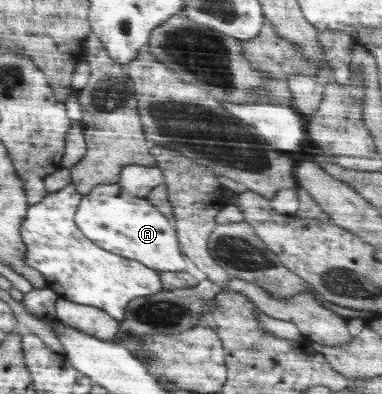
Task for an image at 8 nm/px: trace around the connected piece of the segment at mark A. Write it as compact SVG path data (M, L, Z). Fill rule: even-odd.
M99 184L89 194L82 195L81 204L75 221L91 242L98 243L103 250L122 258L141 262L144 266L150 267L159 273L184 271L186 267L185 256L181 253L180 245L176 237L176 229L173 228L169 219L157 210L153 204L146 199L135 197L127 193L119 184Z

